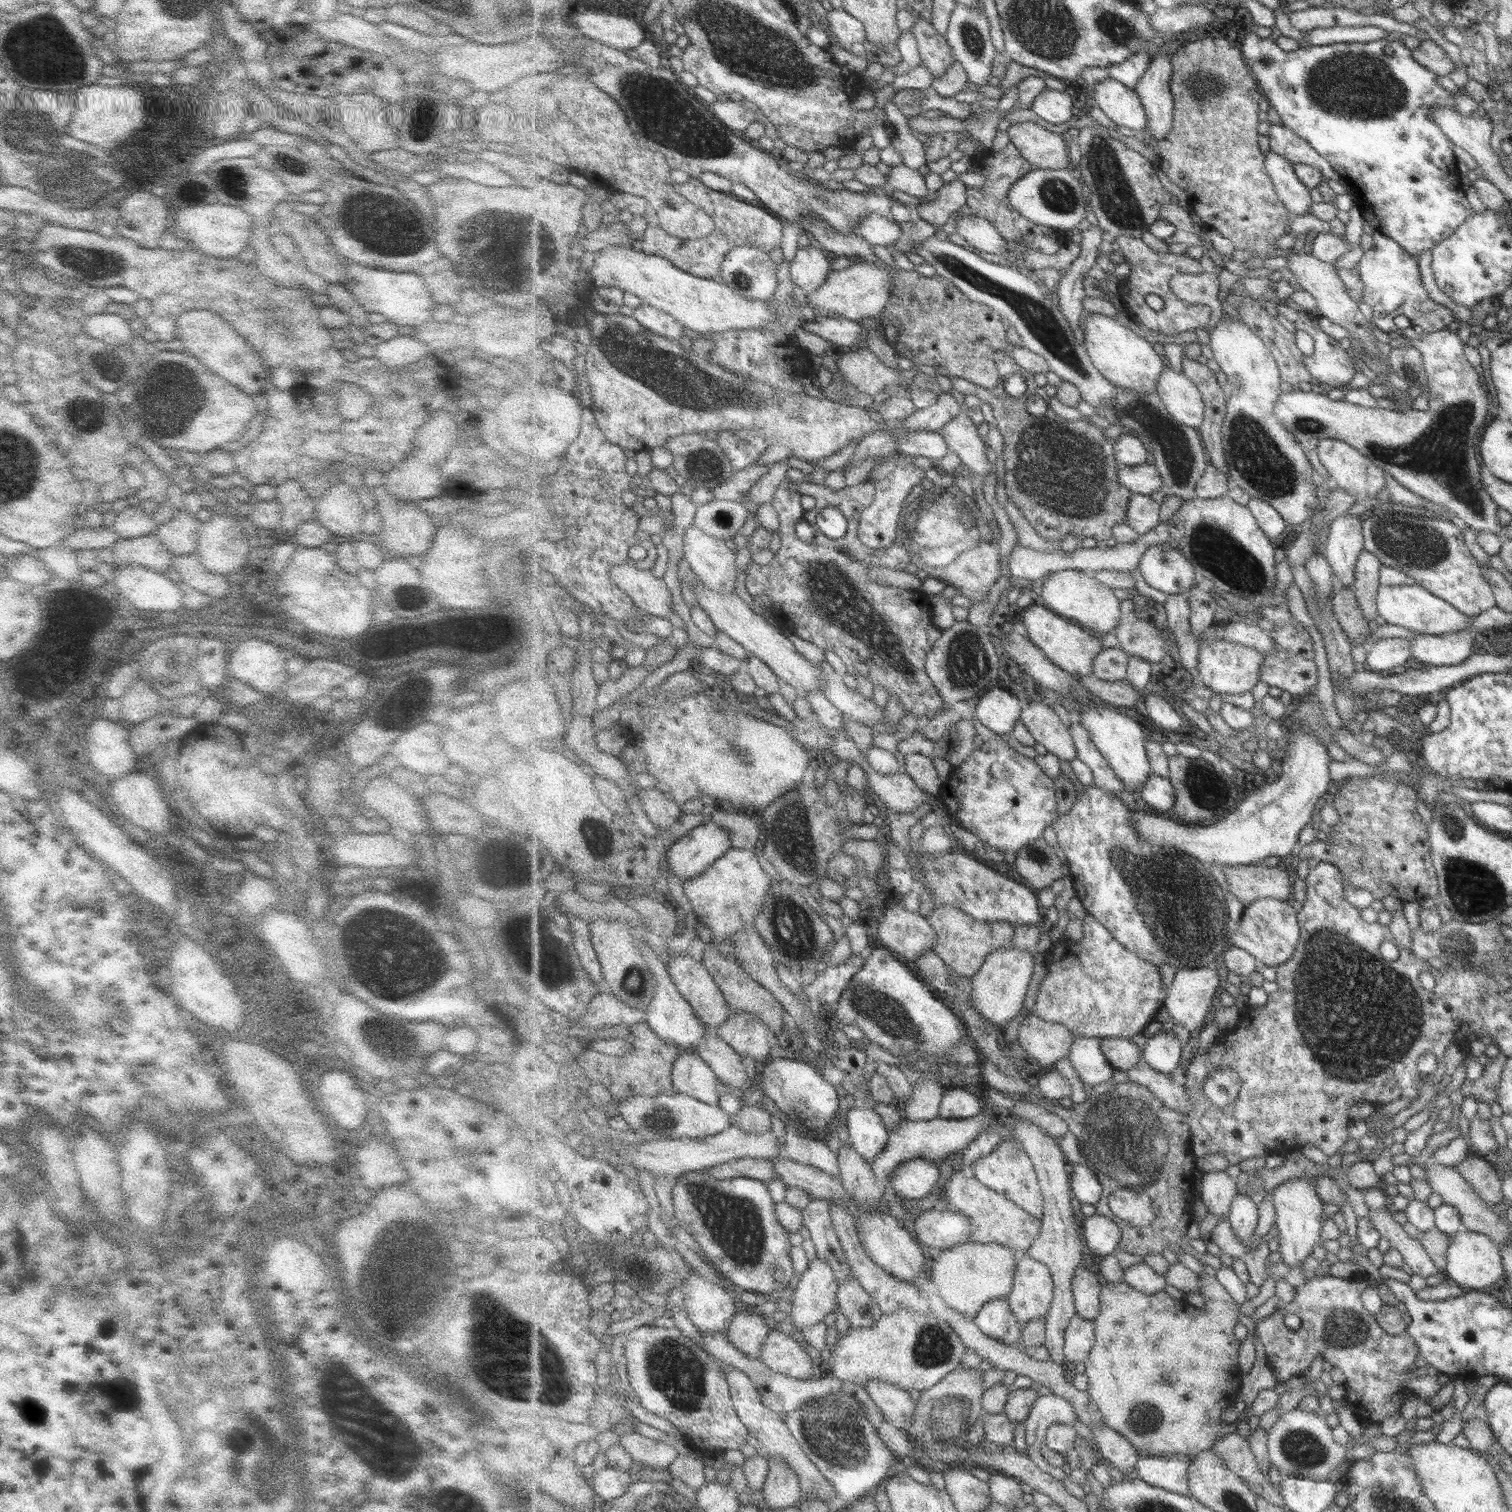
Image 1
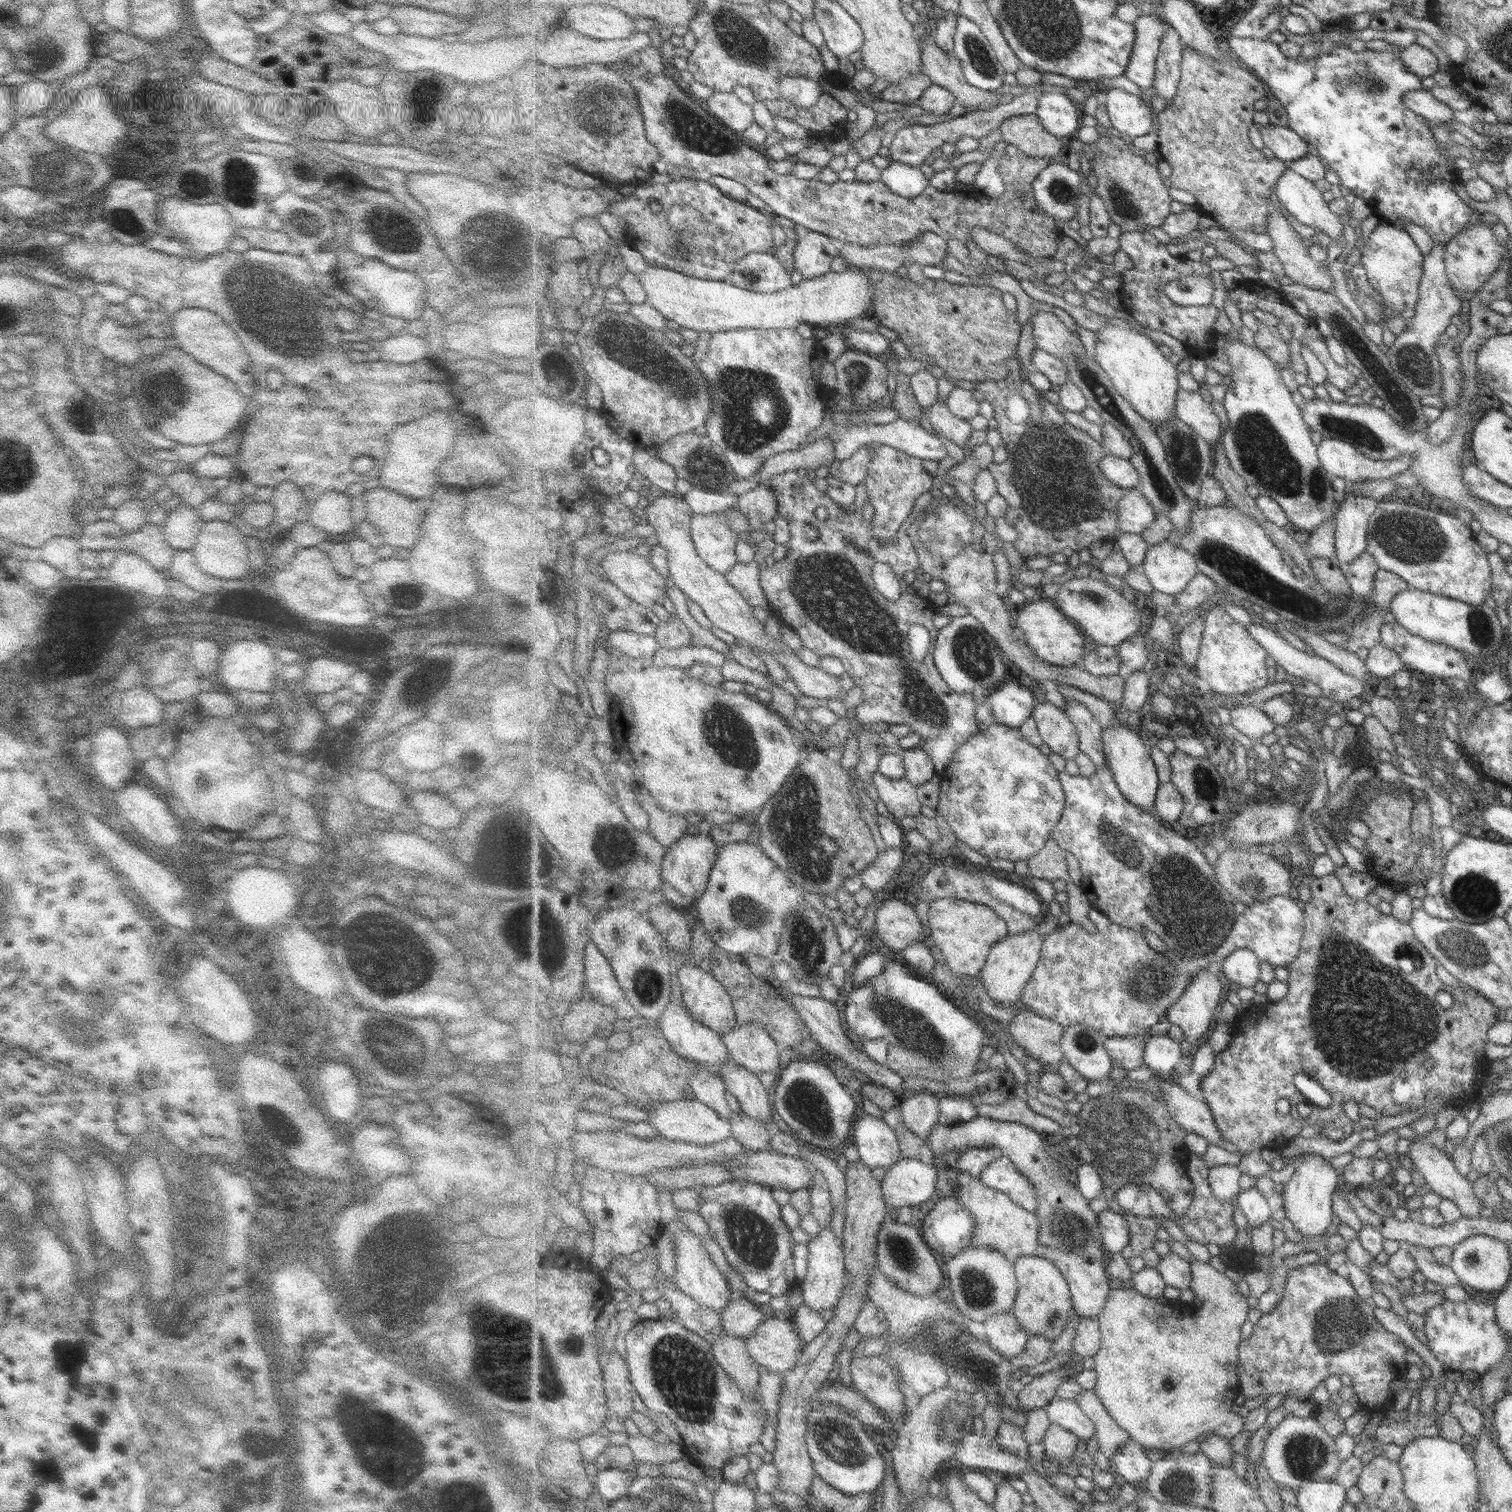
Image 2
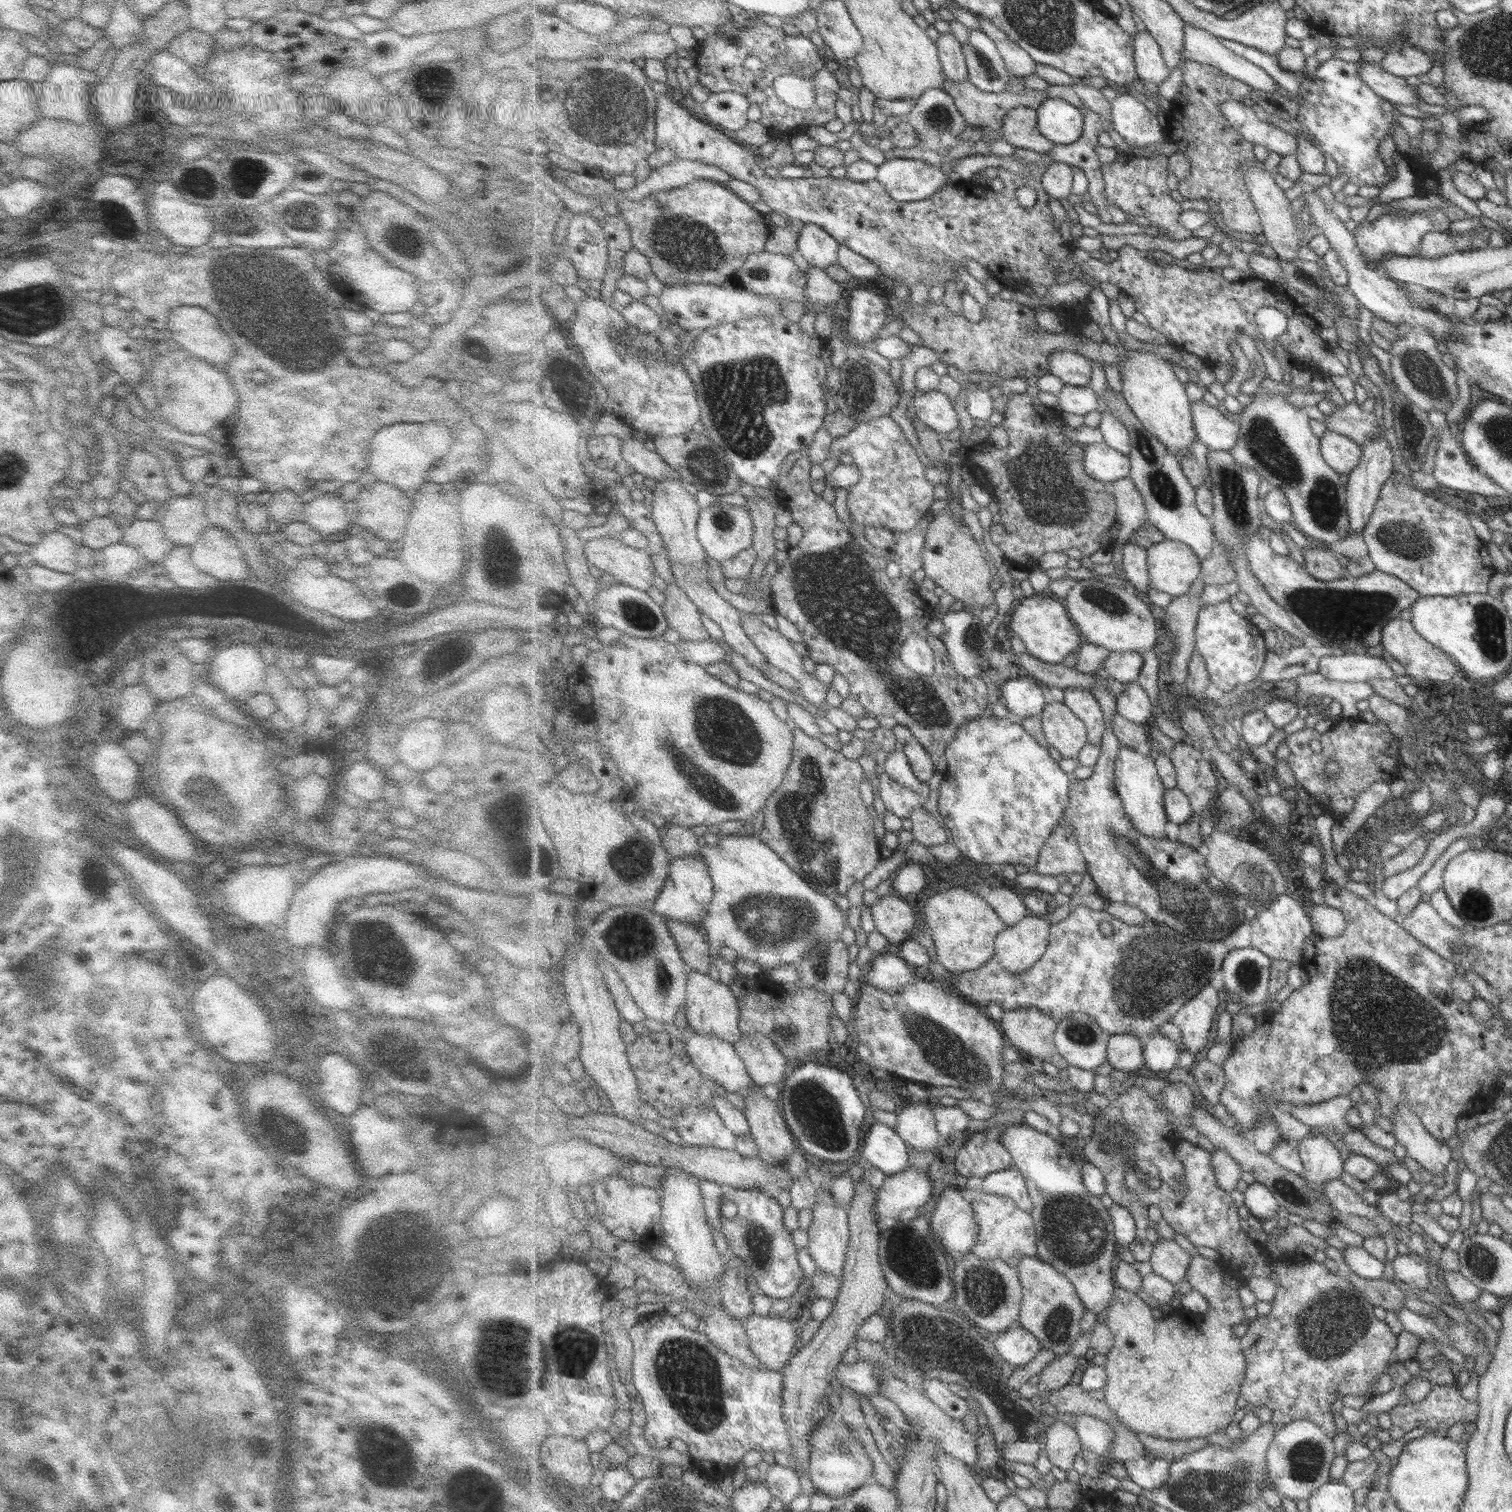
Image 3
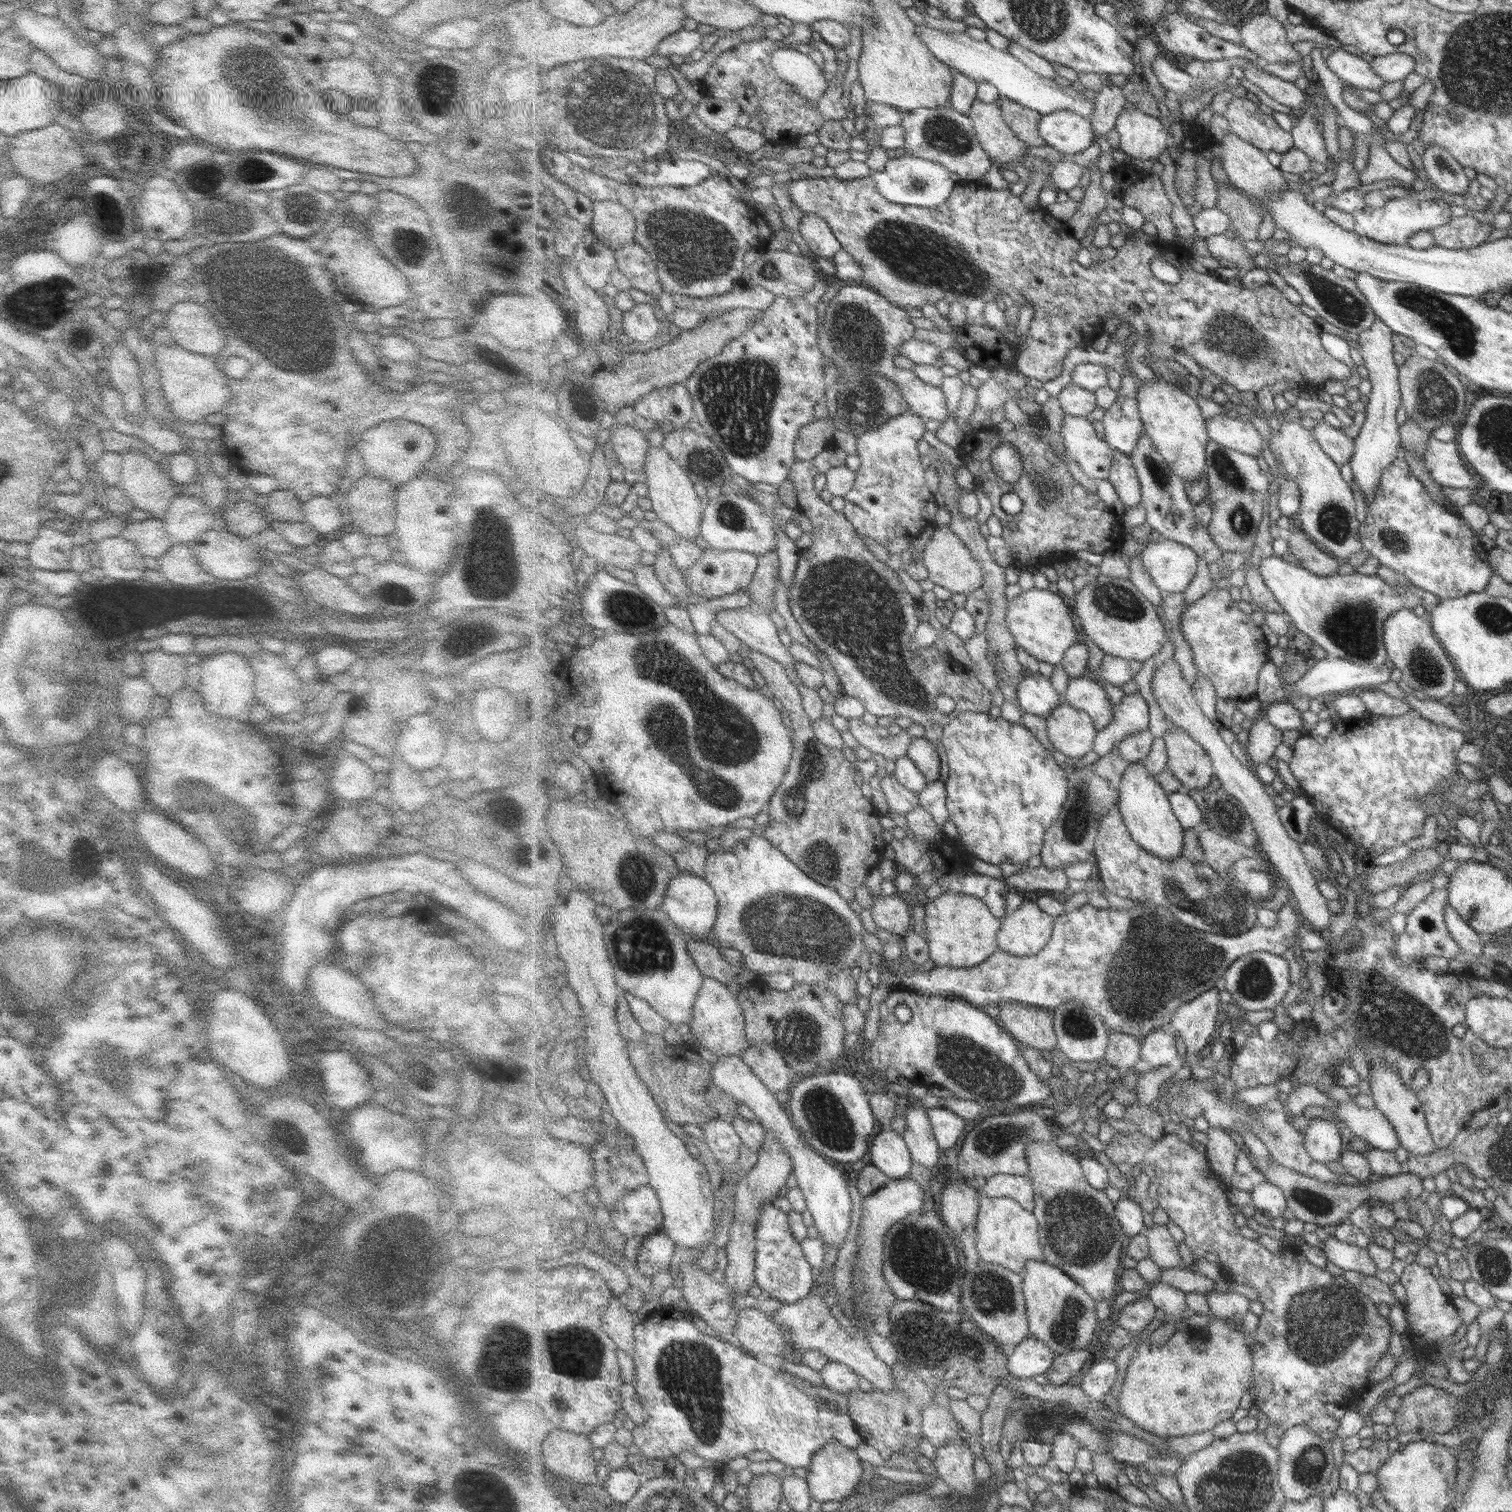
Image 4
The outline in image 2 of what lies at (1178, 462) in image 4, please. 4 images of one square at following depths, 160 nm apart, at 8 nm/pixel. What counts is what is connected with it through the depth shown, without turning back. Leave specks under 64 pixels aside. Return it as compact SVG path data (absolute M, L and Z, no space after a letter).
M1105 324L1097 331L1096 338L1094 359L1111 378L1119 394L1152 425L1169 425L1177 416L1178 366L1163 356L1151 338L1133 329Z

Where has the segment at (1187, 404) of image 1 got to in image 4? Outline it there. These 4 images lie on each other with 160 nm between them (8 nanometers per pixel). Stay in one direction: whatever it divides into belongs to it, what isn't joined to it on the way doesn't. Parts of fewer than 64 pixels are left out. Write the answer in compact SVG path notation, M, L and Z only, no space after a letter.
M1219 414L1207 420L1207 426L1210 438L1215 442L1237 452L1262 458L1266 449L1265 438L1245 417L1229 418L1229 416Z

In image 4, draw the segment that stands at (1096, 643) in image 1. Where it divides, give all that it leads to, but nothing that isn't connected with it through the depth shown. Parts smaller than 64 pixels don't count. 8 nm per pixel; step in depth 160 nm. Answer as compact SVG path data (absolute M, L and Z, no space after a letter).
M1035 586L1030 590L1022 591L1008 604L1007 627L1009 627L1009 631L1014 636L1016 645L1019 648L1025 650L1031 658L1051 665L1059 665L1067 650L1073 647L1075 642L1081 640L1082 637L1082 633L1077 632L1077 626L1075 626L1073 616L1071 616L1071 608L1065 602L1065 598L1055 594L1055 589L1049 592L1049 590Z

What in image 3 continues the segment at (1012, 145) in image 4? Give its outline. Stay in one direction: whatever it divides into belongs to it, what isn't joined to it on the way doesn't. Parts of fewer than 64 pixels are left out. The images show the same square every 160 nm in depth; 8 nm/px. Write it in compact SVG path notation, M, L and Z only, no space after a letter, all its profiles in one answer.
M947 76L944 89L954 98L957 108L965 117L968 124L985 133L984 142L988 144L995 143L998 139L1003 139L1004 116L1009 110L1013 110L1013 108L1017 108L1018 106L1037 108L1037 106L1043 103L1045 99L1049 98L1049 92L1045 90L1029 91L1028 89L1028 92L1015 93L1009 91L1000 93L983 92L969 80L966 80L965 82L953 82Z

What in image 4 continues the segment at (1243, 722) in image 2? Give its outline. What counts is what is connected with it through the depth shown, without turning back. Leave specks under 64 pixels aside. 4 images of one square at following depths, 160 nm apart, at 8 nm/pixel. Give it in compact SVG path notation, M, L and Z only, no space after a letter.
M1267 719L1254 720L1248 730L1248 746L1247 752L1256 766L1259 764L1267 764L1275 750L1281 746L1283 742L1283 731L1275 728Z

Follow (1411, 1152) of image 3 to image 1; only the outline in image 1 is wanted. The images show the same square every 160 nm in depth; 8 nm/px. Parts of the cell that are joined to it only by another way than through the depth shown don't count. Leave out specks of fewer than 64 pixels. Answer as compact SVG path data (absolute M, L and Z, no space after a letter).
M1429 1159L1425 1162L1423 1168L1425 1168L1426 1180L1431 1185L1432 1192L1435 1192L1443 1203L1458 1211L1463 1228L1486 1234L1499 1248L1510 1239L1511 1226L1509 1223L1499 1217L1497 1209L1486 1205L1453 1167Z

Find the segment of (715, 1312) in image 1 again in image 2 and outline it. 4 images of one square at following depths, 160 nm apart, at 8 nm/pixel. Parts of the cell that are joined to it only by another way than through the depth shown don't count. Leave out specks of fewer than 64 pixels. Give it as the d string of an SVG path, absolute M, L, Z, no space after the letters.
M677 1215L674 1219L676 1223L671 1222L669 1226L677 1249L676 1273L673 1275L677 1288L681 1289L685 1296L689 1296L689 1298L700 1302L704 1307L710 1308L711 1312L723 1314L723 1310L727 1310L726 1306L730 1303L731 1296L733 1296L731 1286L727 1284L725 1276L715 1266L713 1258L709 1256L709 1252L703 1246L703 1242L701 1242L702 1237L689 1230L687 1225L681 1222Z

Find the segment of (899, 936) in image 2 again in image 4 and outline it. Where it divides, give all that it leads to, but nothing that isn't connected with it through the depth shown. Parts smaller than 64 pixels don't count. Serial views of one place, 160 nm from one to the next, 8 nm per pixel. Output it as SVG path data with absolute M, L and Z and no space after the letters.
M899 895L877 897L871 908L871 915L877 927L897 934L901 938L912 928L912 906Z

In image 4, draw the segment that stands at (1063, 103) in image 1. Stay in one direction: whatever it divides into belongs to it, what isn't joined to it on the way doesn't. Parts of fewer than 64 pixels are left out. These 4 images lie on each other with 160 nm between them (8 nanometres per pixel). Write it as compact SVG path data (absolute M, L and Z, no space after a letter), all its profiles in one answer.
M1058 110L1042 115L1039 128L1047 145L1063 155L1082 154L1094 144L1091 120L1072 110Z

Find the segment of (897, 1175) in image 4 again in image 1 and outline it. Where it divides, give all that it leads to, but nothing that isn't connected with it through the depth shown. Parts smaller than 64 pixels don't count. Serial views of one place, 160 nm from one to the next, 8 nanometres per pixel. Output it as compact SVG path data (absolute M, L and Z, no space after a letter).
M854 1105L844 1112L843 1125L848 1130L851 1146L871 1163L890 1142L891 1130L873 1107Z

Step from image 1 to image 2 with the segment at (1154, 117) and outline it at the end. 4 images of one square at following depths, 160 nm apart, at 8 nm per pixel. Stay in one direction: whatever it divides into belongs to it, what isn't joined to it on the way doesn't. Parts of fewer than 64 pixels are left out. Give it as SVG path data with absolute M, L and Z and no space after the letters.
M1167 23L1158 56L1156 82L1150 93L1163 98L1173 98L1177 94L1182 77L1184 49L1180 34Z

